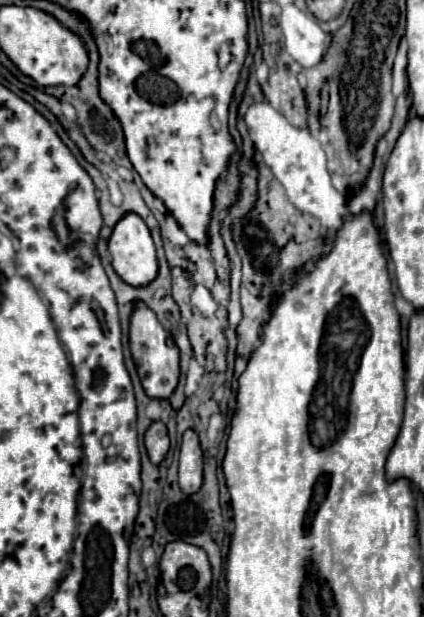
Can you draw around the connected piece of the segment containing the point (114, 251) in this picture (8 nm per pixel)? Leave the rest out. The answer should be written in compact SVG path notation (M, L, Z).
M129 213L125 215L113 229L113 235L109 239L109 253L111 253L111 261L113 261L113 269L117 271L117 275L133 285L133 287L143 287L149 285L155 279L155 273L159 271L159 263L157 263L157 251L151 239L151 233L145 225L145 221L135 215Z

